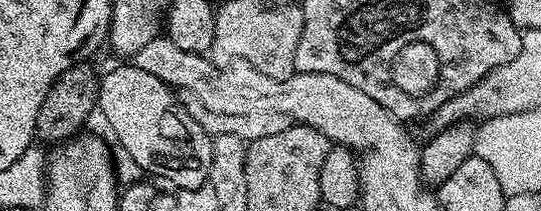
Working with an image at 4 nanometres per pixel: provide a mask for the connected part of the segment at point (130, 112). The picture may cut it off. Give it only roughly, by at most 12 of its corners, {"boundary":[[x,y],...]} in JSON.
{"boundary":[[127,64],[97,109],[142,171],[178,190],[210,177],[212,138],[175,91]]}

